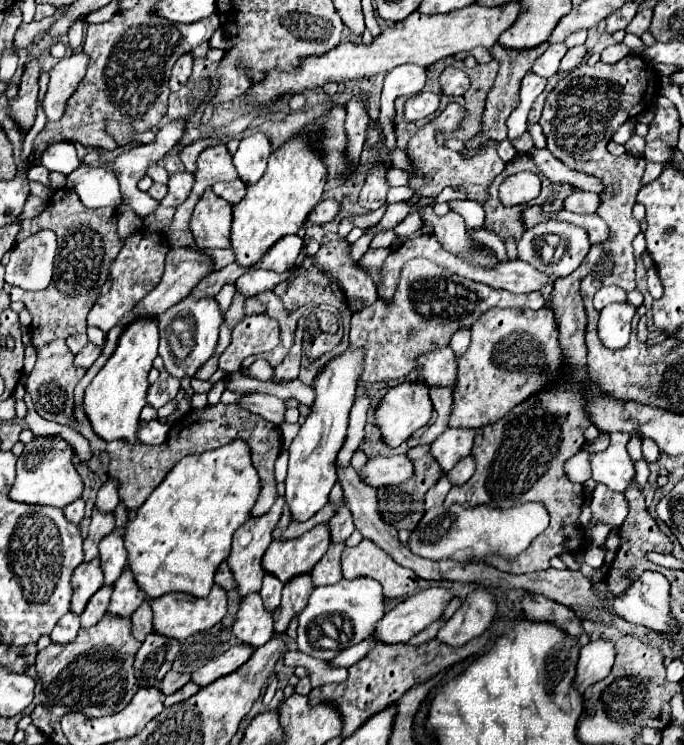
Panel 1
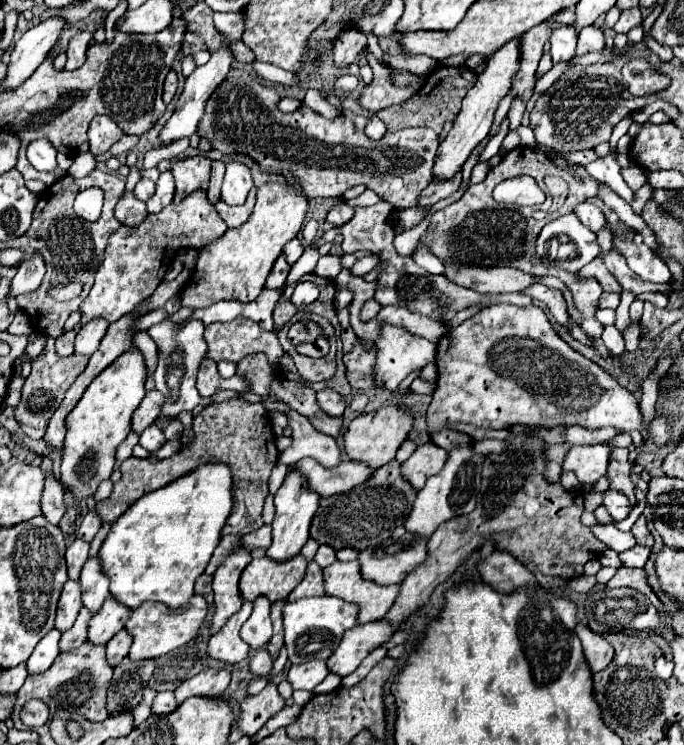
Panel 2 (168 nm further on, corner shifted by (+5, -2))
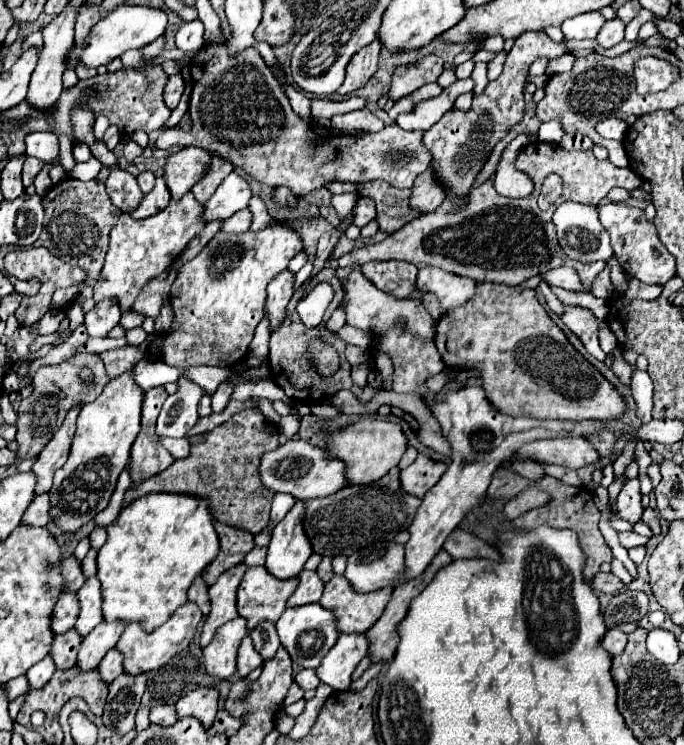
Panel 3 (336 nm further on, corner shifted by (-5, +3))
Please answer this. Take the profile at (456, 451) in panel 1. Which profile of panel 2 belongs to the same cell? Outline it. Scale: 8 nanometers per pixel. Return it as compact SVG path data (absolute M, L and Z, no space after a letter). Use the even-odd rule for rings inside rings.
M432 442L422 444L402 464L402 478L406 478L410 482L410 486L420 490L430 476L434 476L442 470L444 462L446 462L446 450L434 446Z

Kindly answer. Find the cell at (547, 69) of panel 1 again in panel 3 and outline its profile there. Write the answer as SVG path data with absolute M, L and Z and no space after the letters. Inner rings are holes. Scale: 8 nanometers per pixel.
M590 11L590 13L582 13L582 15L576 15L576 17L570 17L568 21L564 21L562 33L564 33L566 41L594 39L602 25L604 25L604 17L598 11Z

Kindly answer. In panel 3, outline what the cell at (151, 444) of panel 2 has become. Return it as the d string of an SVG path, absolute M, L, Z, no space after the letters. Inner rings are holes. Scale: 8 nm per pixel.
M160 437L160 443L172 453L174 459L184 459L188 457L188 451L190 451L190 443L186 437L182 439L172 439L172 437Z

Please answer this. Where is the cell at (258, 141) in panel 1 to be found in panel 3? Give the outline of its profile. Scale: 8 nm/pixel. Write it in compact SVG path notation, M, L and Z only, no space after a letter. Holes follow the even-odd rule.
M230 173L220 183L216 193L206 201L204 219L206 221L228 219L236 211L246 209L250 199L252 199L252 189L250 189L248 181L244 177L240 177L238 173Z

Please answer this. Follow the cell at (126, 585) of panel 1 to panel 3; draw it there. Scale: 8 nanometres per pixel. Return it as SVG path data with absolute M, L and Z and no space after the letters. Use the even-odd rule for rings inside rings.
M124 621L96 625L96 629L92 629L82 641L82 647L78 653L78 667L82 671L94 669L102 661L102 657L108 653L108 649L112 649L118 643L124 629L126 629Z

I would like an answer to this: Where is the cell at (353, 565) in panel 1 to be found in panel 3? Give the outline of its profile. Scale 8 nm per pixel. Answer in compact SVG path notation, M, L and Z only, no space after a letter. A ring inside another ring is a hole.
M334 575L324 589L320 603L332 609L338 619L340 633L366 633L384 613L384 607L392 599L392 587L360 593L344 575Z

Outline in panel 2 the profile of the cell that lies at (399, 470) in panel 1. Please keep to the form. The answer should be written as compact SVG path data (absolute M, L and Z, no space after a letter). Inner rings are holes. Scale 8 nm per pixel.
M304 458L292 464L292 468L296 468L304 476L308 488L320 494L322 498L352 490L372 474L372 468L364 466L362 462L352 462L346 458L342 458L342 462L334 470L324 468L322 464L314 462L314 458Z

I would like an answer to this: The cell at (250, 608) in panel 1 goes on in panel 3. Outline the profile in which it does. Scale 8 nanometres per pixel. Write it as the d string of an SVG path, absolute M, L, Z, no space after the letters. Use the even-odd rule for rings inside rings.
M240 615L216 631L216 637L204 647L204 665L210 675L226 679L236 671L238 647L248 631L248 621Z

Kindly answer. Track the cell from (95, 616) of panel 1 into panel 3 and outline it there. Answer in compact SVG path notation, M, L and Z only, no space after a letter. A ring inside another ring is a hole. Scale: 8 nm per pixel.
M70 629L62 635L56 635L56 641L50 649L50 655L56 661L58 669L68 669L68 667L76 665L80 643L82 643L82 635L76 629Z

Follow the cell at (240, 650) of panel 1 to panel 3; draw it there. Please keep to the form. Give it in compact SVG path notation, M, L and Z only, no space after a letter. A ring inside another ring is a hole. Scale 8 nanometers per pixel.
M198 687L198 689L186 693L176 703L178 717L194 715L194 717L200 717L200 721L204 721L204 725L210 727L218 713L218 699L220 699L220 693L214 687Z

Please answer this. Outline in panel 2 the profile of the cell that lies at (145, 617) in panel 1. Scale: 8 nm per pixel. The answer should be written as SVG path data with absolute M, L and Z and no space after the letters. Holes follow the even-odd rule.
M120 630L108 644L106 644L106 660L112 668L118 666L118 662L122 662L122 658L128 654L130 650L130 634L126 634L126 630Z

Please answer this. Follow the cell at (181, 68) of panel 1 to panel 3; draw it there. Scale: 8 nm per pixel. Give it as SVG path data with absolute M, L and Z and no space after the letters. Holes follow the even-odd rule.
M172 75L166 83L166 89L164 89L164 101L170 109L174 109L178 103L180 103L180 97L184 93L184 79L182 75Z

